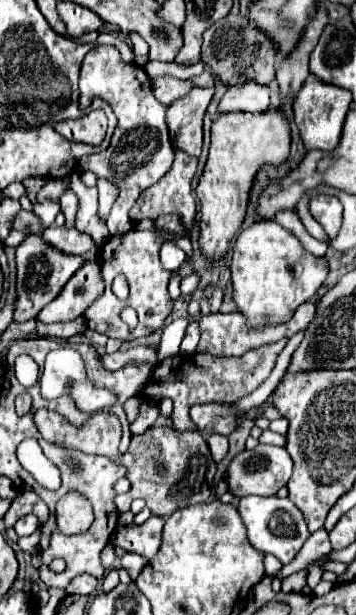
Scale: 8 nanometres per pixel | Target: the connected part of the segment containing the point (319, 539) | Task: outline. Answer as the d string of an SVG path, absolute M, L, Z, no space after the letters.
M319 529L317 533L313 533L305 545L300 549L292 563L283 565L282 570L273 578L284 579L285 577L305 569L309 563L313 563L315 559L323 557L331 553L331 543L329 543L329 535L325 533L325 529Z

